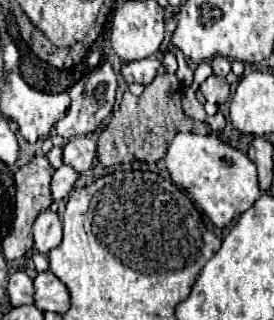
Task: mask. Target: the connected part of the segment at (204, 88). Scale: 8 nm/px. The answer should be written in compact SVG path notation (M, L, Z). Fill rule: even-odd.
M212 74L212 76L200 86L200 92L204 94L206 102L220 106L220 104L224 104L224 102L228 100L228 96L230 96L230 86L226 84L226 80L224 80L222 76Z

